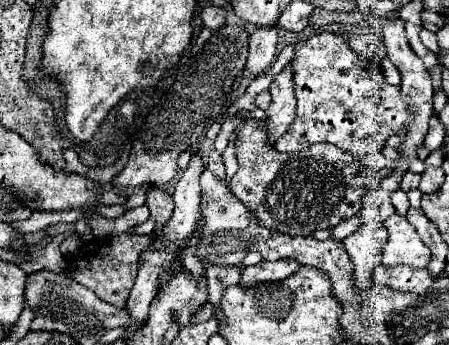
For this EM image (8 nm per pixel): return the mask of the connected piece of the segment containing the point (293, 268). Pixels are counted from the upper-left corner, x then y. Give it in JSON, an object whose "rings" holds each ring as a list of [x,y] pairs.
{"rings":[[[277,260],[277,262],[261,262],[257,266],[247,266],[241,270],[241,280],[239,286],[243,290],[255,288],[259,284],[267,284],[267,282],[279,282],[285,280],[287,276],[295,274],[299,270],[297,262],[291,260]]]}

